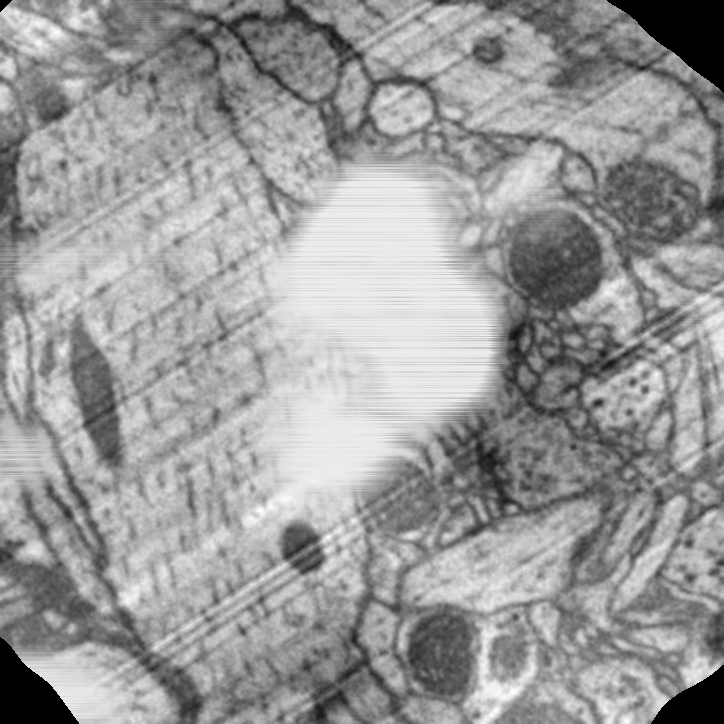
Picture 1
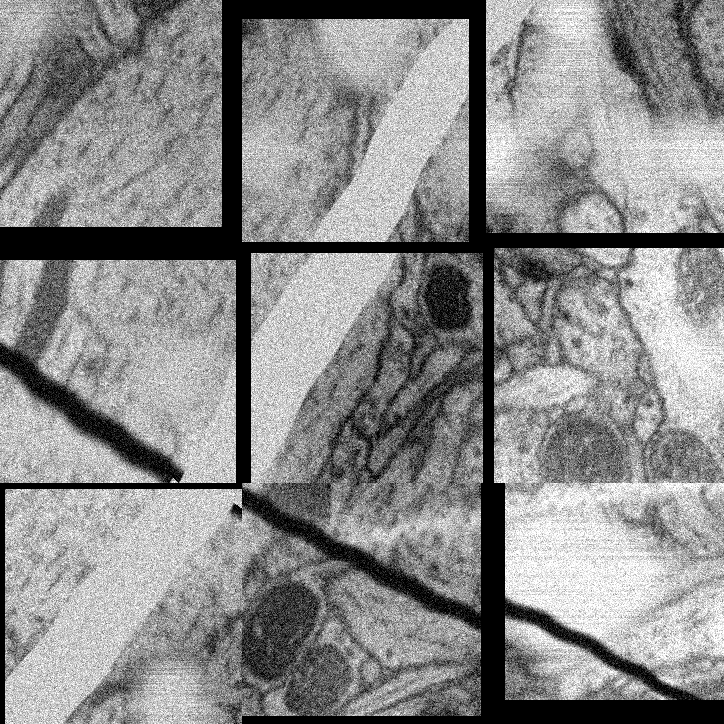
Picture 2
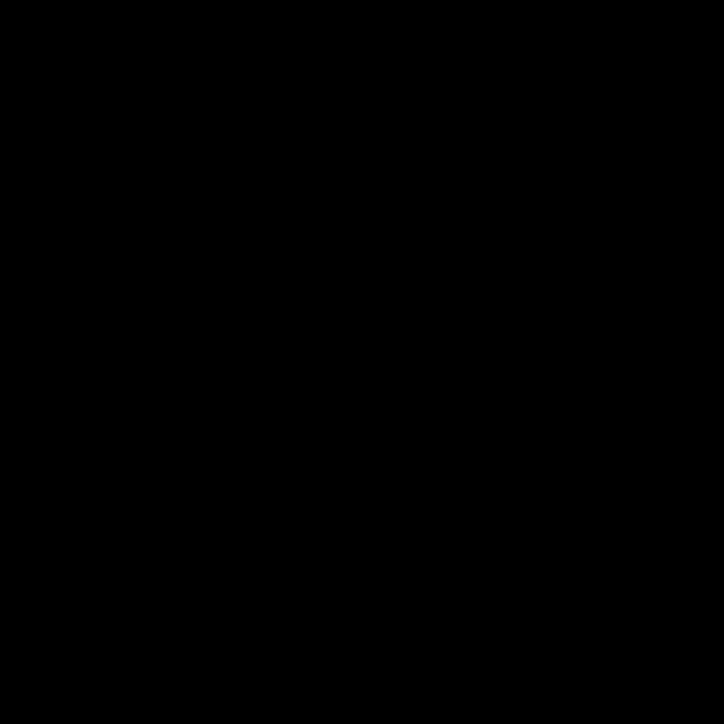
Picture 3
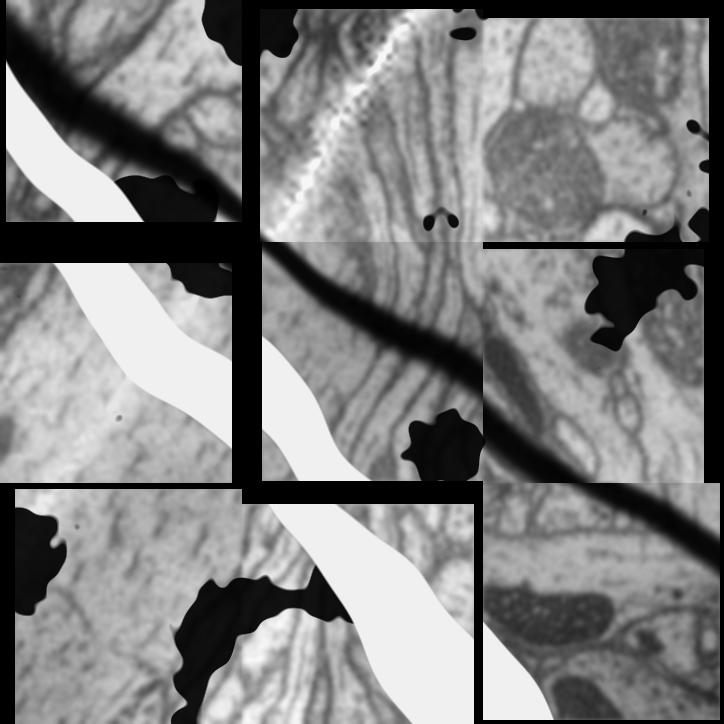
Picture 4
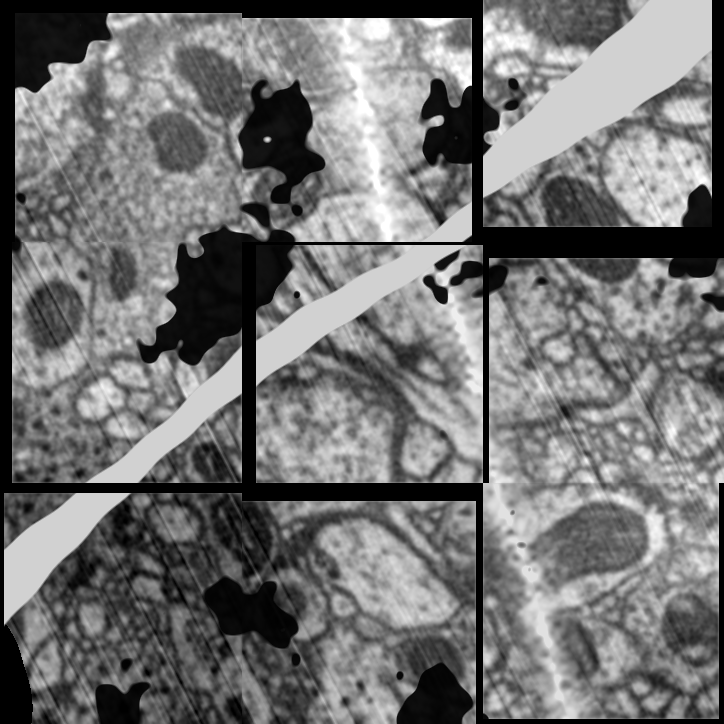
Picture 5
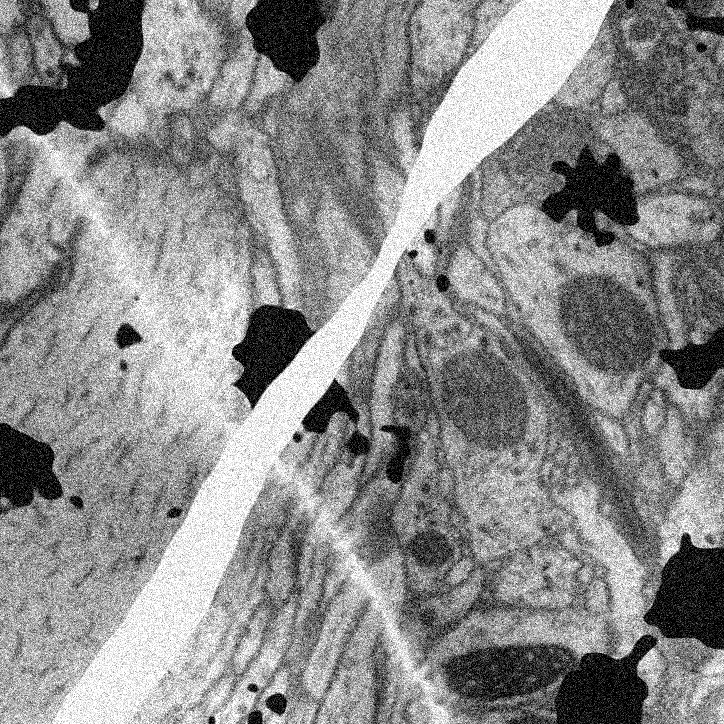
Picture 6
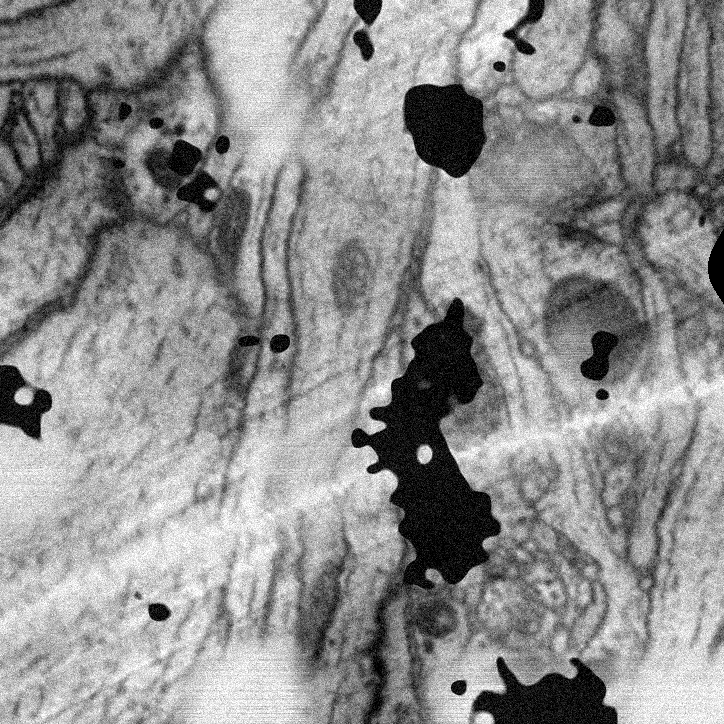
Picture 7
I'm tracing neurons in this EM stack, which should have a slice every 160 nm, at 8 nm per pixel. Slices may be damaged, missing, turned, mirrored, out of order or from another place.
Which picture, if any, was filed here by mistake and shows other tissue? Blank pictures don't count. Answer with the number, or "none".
5

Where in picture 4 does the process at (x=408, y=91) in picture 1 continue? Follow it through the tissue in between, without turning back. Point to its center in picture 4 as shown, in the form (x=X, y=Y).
(x=612, y=235)

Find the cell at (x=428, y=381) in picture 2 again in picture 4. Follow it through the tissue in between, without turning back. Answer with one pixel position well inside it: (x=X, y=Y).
(x=267, y=517)

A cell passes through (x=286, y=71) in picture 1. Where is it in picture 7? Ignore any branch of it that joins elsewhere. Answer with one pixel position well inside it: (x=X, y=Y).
(x=547, y=59)

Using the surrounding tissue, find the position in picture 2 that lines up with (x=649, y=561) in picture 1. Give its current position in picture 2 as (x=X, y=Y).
(x=467, y=698)

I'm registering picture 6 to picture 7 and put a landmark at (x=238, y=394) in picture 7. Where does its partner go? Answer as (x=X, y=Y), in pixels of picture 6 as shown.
(x=220, y=367)

